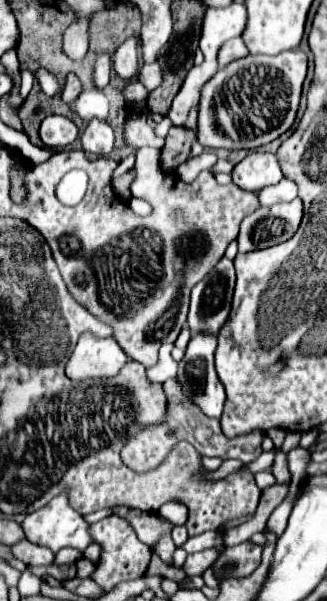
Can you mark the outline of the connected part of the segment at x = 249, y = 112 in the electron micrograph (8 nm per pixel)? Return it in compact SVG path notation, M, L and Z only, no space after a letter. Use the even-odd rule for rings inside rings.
M301 49L275 57L247 55L219 69L201 89L197 141L207 149L255 149L283 135L295 121L307 55Z

